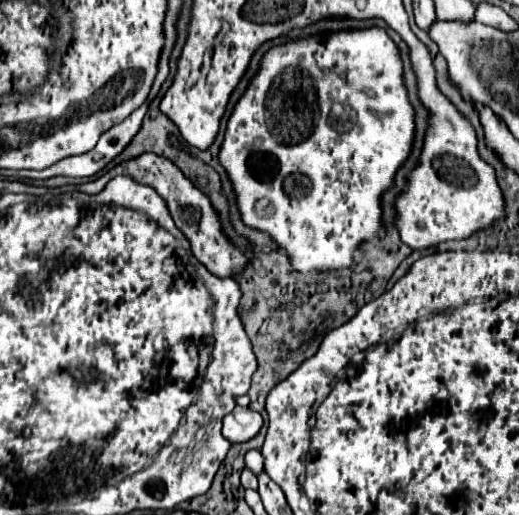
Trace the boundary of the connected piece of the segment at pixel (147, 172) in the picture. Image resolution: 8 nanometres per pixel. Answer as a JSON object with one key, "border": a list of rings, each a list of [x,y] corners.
{"border":[[[143,153],[135,159],[127,159],[123,163],[119,163],[117,167],[113,167],[111,171],[107,171],[103,177],[99,177],[94,181],[81,183],[77,189],[83,193],[99,193],[105,183],[115,177],[115,175],[129,175],[131,179],[135,179],[141,185],[151,185],[167,203],[169,213],[177,225],[177,229],[187,237],[187,241],[191,243],[191,253],[217,277],[231,277],[233,273],[241,271],[247,263],[247,257],[233,245],[229,243],[229,239],[221,233],[221,225],[217,221],[217,213],[213,213],[213,207],[209,205],[209,197],[205,197],[205,193],[201,193],[197,187],[193,187],[193,183],[181,173],[181,169],[169,161],[167,157],[159,157],[155,153]]]}

